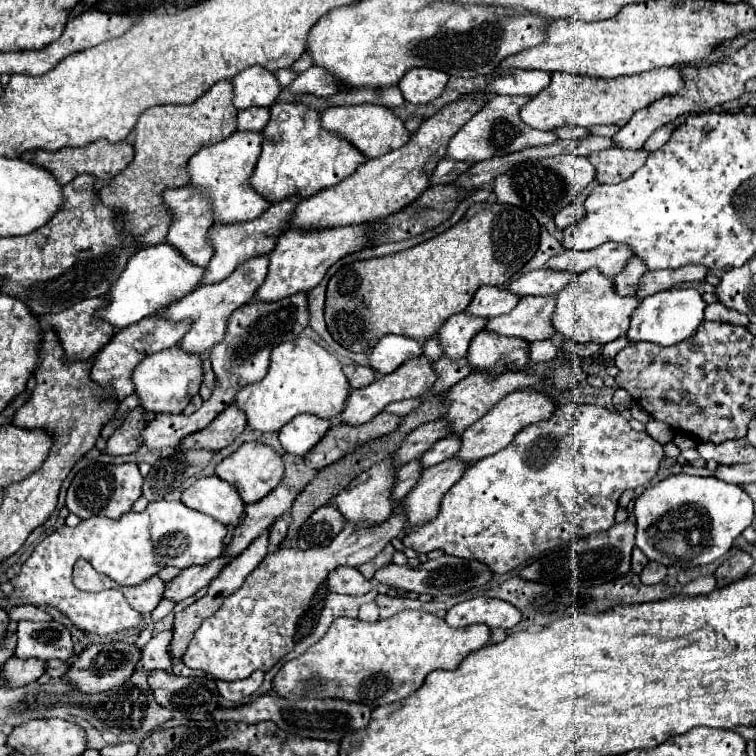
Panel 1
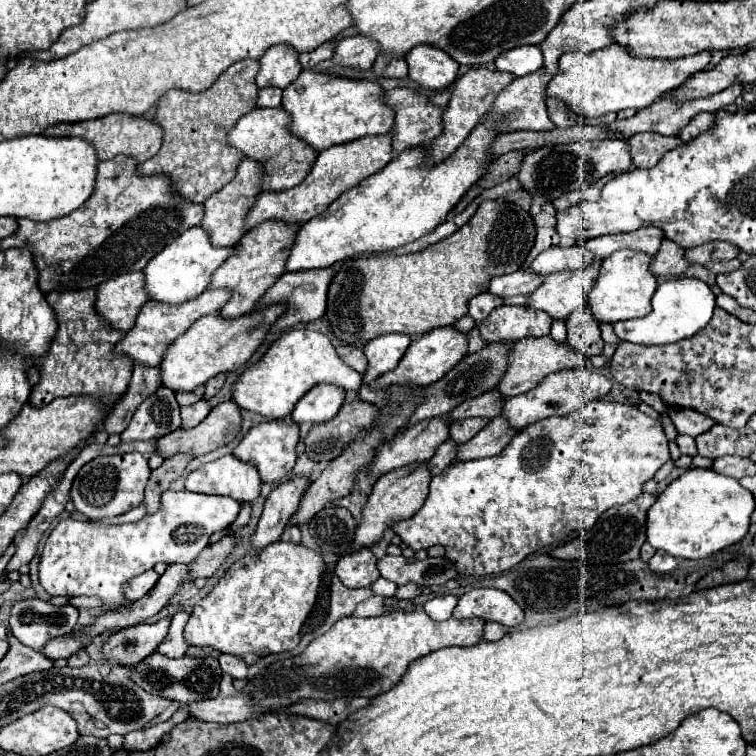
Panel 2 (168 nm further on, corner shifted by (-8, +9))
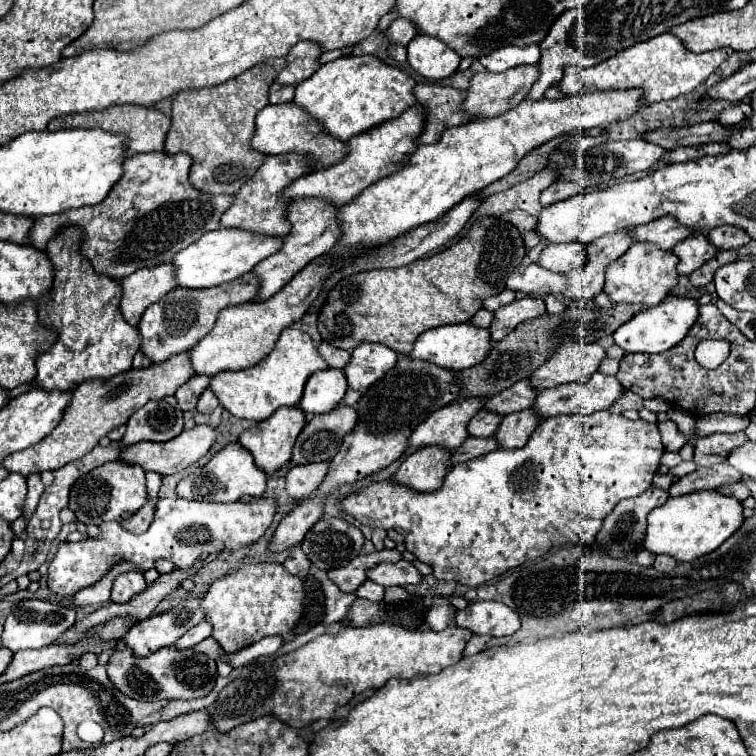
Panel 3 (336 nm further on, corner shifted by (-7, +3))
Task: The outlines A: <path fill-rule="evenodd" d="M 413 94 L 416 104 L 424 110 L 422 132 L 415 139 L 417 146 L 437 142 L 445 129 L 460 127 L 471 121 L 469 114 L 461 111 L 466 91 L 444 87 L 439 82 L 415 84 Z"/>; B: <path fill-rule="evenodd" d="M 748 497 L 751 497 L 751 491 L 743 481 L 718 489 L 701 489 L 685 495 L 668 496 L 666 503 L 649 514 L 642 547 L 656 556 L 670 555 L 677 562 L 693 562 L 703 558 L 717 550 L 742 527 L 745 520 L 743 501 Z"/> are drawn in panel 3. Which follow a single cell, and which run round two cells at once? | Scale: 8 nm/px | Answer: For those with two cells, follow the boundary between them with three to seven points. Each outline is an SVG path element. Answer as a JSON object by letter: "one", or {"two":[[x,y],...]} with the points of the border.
{"A":"one","B":{"two":[[717,489],[724,494],[734,496],[742,502]]}}

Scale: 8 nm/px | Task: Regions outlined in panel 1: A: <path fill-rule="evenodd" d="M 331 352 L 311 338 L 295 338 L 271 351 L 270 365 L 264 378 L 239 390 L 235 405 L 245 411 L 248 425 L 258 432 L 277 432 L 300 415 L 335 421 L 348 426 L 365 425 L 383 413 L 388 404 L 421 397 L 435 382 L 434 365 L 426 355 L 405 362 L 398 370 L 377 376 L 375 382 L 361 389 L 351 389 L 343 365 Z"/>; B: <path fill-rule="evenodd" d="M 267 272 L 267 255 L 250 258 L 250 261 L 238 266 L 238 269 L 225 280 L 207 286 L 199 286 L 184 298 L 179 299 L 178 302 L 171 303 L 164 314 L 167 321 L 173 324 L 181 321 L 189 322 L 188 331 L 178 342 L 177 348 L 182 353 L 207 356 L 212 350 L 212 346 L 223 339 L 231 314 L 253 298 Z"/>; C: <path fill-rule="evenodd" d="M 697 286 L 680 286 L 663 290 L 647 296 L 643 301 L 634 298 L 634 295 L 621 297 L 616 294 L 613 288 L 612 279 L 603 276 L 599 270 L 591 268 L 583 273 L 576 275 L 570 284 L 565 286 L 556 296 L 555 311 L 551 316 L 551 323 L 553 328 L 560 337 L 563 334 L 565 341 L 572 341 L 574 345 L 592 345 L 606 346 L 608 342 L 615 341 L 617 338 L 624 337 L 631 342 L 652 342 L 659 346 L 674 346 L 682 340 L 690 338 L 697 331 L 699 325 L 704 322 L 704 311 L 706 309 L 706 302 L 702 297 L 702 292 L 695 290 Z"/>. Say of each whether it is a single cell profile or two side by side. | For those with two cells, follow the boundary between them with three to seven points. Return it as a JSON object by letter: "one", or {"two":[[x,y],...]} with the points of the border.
{"A":{"two":[[352,389],[348,393],[343,409],[336,417],[336,420]]},"B":"one","C":{"two":[[640,301],[630,316],[626,334]]}}

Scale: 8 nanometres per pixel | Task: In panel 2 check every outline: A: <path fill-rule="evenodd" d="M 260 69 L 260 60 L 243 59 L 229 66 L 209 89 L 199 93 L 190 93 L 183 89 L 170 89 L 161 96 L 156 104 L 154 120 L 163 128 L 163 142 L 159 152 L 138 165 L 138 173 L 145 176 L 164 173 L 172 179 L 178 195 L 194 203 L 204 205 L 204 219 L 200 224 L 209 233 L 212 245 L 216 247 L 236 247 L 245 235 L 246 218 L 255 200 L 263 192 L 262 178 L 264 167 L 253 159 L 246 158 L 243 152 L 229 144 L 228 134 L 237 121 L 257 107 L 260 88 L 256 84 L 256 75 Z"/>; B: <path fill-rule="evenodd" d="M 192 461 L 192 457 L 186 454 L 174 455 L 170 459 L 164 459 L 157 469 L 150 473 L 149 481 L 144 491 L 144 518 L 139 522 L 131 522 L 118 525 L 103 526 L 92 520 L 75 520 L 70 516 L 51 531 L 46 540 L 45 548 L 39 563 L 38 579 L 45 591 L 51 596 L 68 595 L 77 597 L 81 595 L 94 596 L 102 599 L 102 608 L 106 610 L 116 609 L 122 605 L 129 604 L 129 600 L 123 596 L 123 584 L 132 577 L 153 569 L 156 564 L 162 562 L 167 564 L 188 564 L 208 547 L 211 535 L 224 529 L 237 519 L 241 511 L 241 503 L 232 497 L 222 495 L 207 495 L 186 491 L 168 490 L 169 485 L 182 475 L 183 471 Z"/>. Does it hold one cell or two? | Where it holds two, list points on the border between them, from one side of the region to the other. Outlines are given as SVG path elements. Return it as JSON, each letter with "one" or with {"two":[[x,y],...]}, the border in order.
{"A":{"two":[[246,158],[243,158],[238,163],[234,176],[201,203]]},"B":{"two":[[167,490],[161,494],[160,505],[157,510],[145,516]]}}

